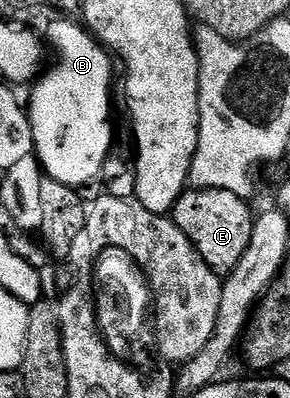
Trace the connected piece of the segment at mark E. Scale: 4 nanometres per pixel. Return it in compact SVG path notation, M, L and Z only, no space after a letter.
M209 189L195 190L195 195L191 193L183 194L178 200L172 212L173 226L179 227L190 239L192 245L200 253L200 257L208 266L220 277L229 277L239 270L242 258L246 254L251 254L254 242L254 228L256 226L255 216L250 216L247 200L239 199L236 195L229 195L227 191L212 191Z

